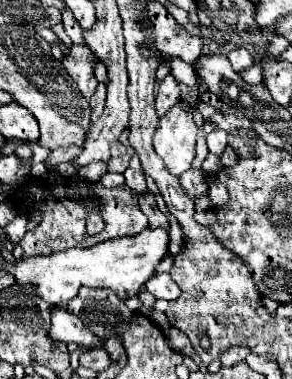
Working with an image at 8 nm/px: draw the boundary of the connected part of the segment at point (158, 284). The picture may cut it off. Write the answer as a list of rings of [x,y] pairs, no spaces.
[[[155,273],[147,283],[145,289],[155,295],[157,299],[167,299],[175,301],[179,297],[179,285],[171,279],[169,273]]]

